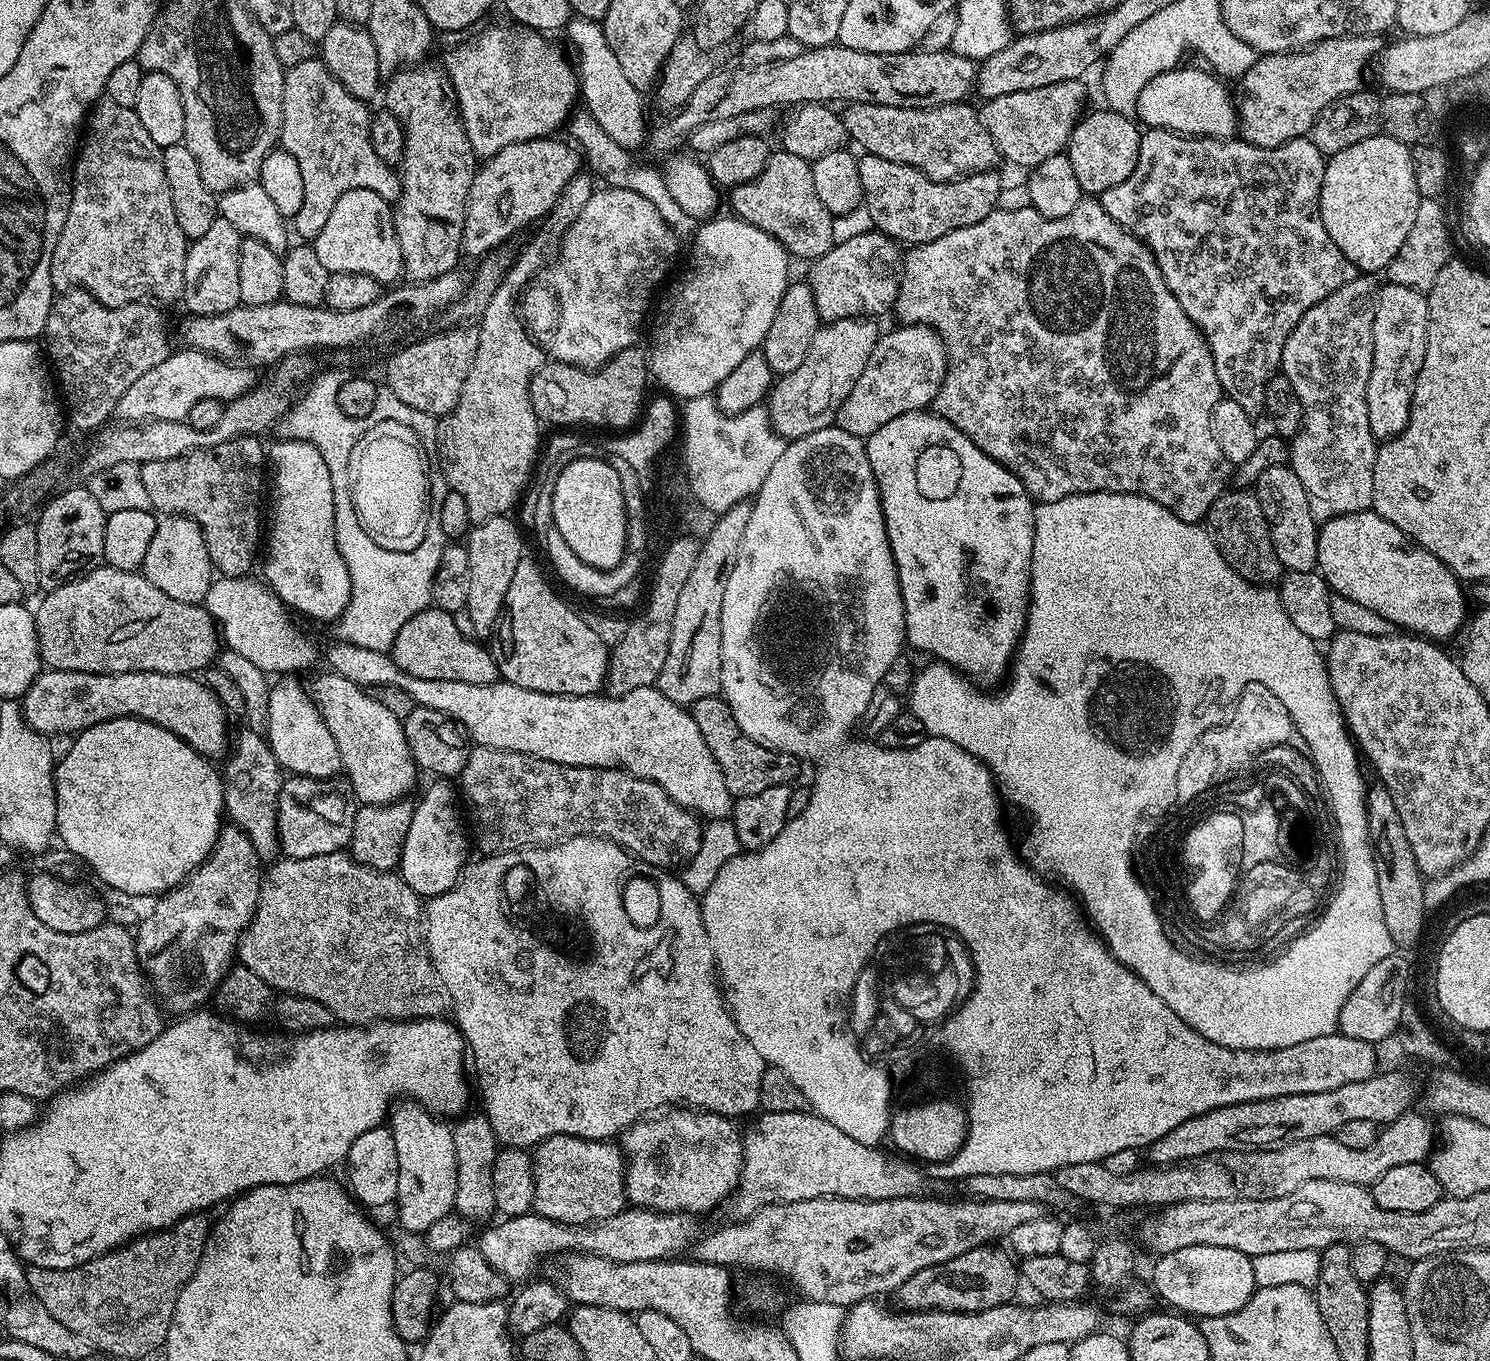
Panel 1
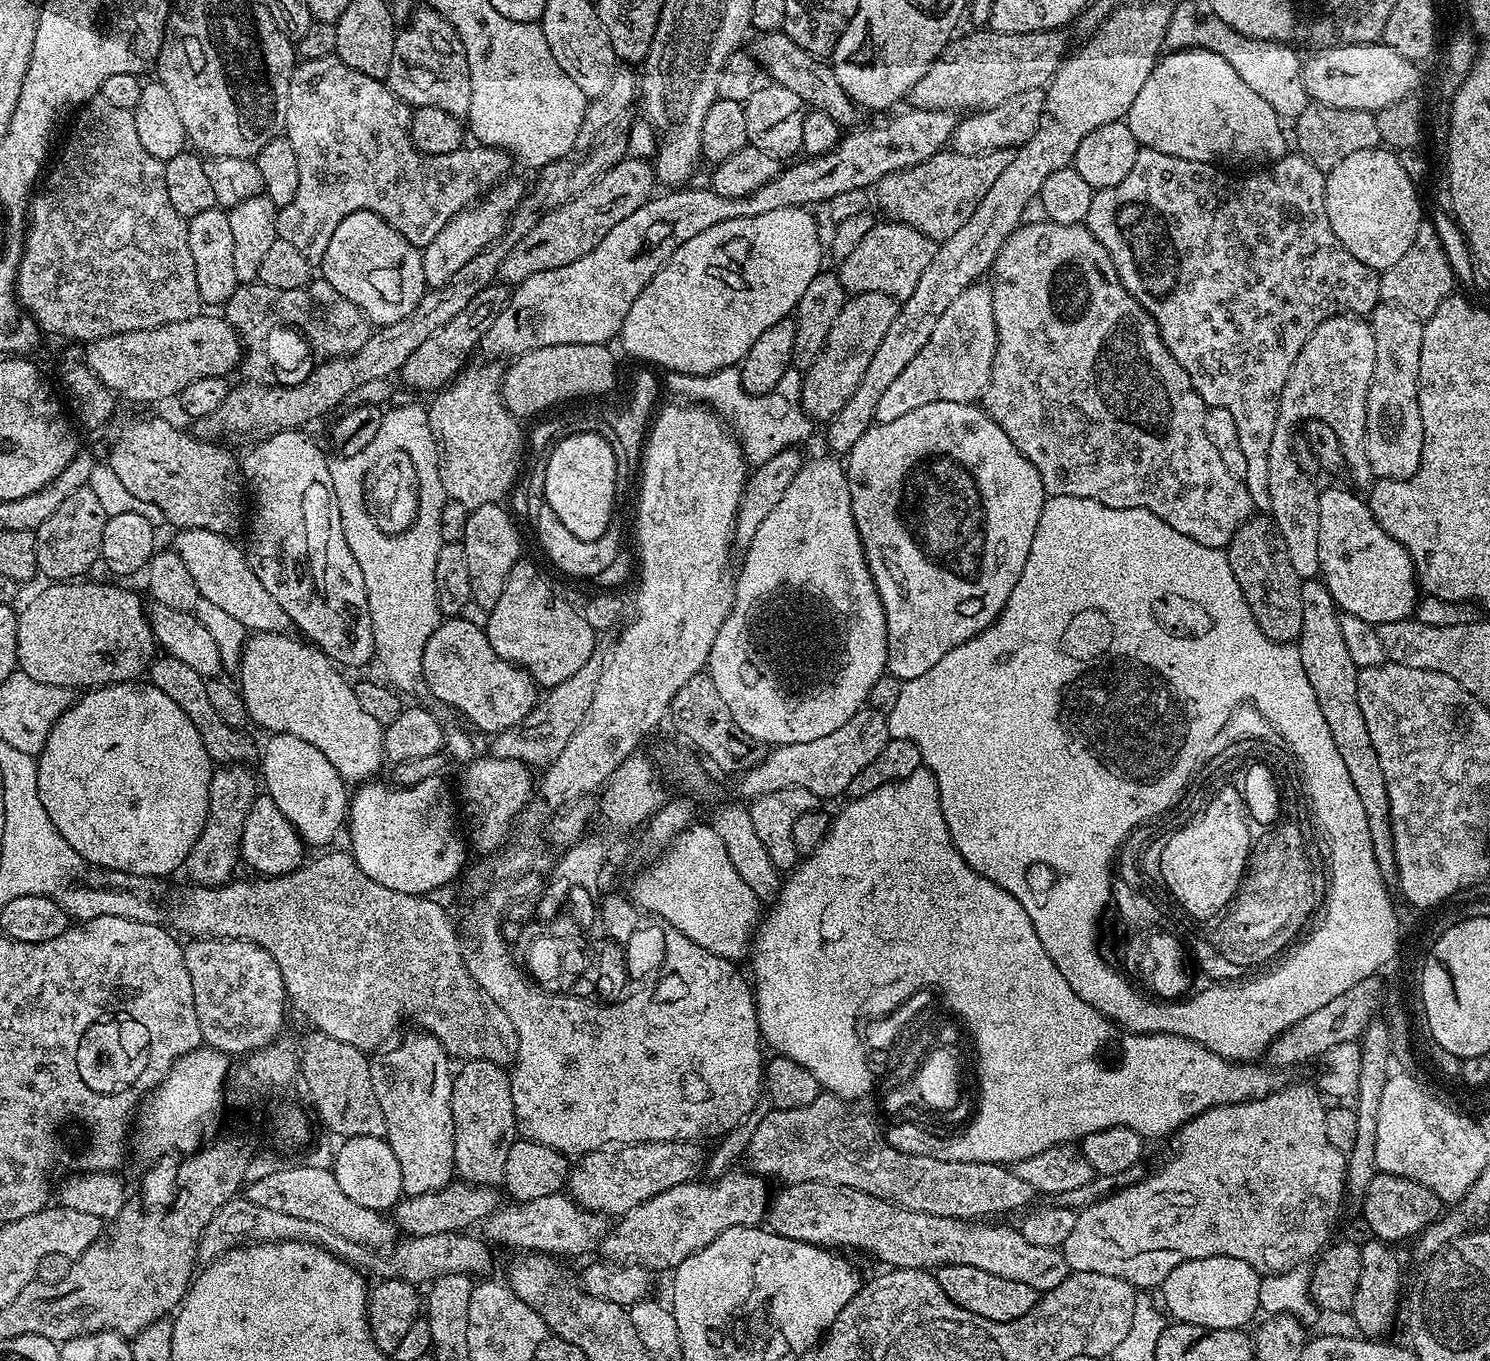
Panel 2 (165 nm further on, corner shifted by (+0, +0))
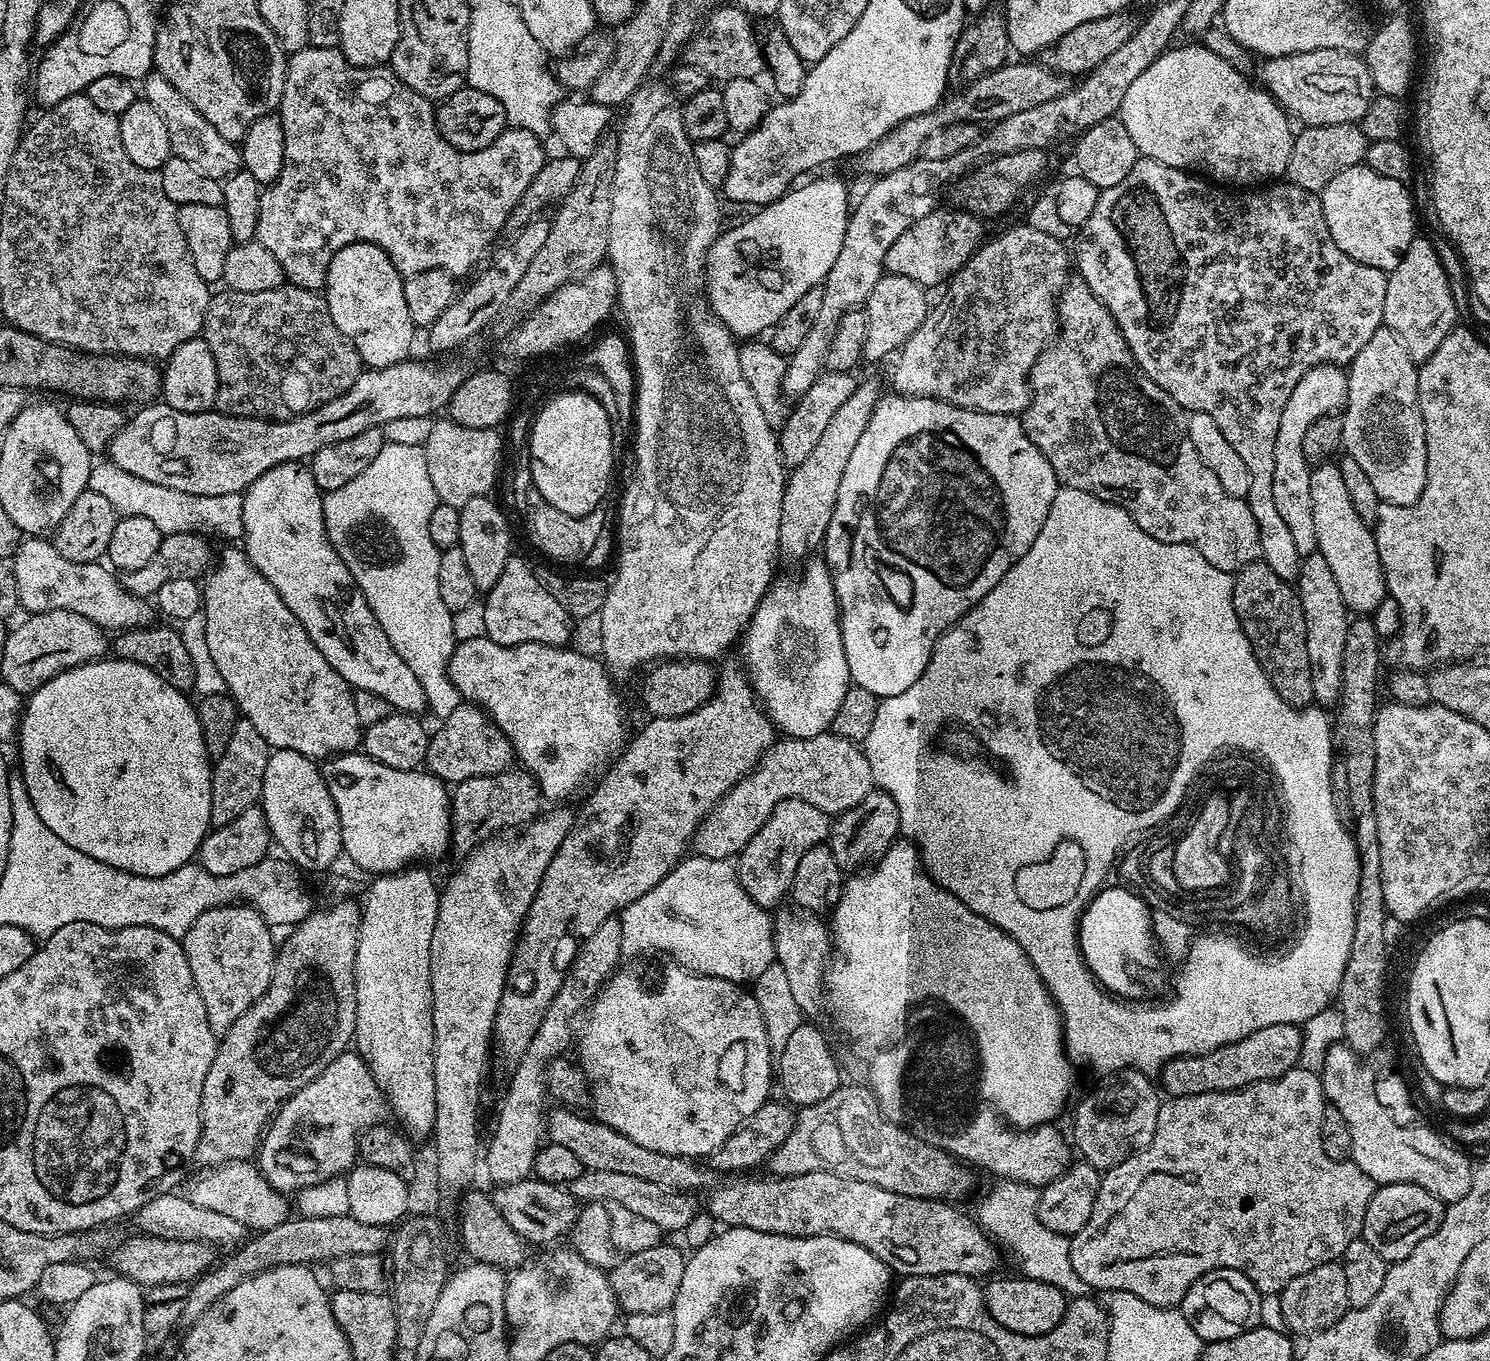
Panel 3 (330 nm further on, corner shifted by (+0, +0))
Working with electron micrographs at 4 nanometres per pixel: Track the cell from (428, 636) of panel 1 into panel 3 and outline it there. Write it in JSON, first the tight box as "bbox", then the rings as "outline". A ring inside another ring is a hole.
{"bbox":[448,635,626,801],"outline":[[[484,635],[459,641],[448,663],[452,685],[465,701],[487,712],[500,727],[504,737],[512,743],[515,759],[538,782],[545,801],[564,800],[583,780],[599,777],[626,747],[624,708],[616,697],[613,677],[607,667],[593,656],[583,656],[572,646],[555,648],[538,642],[506,646]]]}

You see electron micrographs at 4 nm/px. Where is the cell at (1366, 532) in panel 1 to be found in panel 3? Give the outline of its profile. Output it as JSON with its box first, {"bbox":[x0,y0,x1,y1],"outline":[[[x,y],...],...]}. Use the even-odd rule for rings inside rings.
{"bbox":[1310,463,1386,614],"outline":[[[1339,463],[1317,464],[1310,474],[1310,498],[1314,502],[1314,538],[1322,558],[1326,558],[1334,578],[1338,581],[1338,590],[1342,593],[1342,602],[1352,614],[1371,614],[1386,595],[1384,571],[1378,558],[1378,546],[1373,529],[1358,518],[1350,494],[1346,494],[1346,485],[1342,482],[1342,470]]]}

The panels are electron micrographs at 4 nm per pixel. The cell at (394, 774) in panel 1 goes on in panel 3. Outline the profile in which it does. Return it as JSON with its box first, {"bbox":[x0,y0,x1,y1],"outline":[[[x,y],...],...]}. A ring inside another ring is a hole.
{"bbox":[202,546,362,758],"outline":[[[228,546],[221,556],[219,553],[218,563],[207,573],[206,579],[208,581],[203,581],[202,584],[206,646],[210,650],[210,658],[214,658],[214,666],[218,666],[218,674],[222,674],[222,682],[227,694],[235,700],[239,715],[247,723],[252,724],[254,730],[258,730],[258,734],[262,734],[262,738],[266,738],[269,749],[272,750],[285,748],[313,758],[331,758],[339,756],[341,753],[355,753],[362,744],[362,725],[358,722],[358,710],[354,710],[353,689],[349,688],[348,683],[342,678],[342,674],[338,674],[338,670],[334,670],[334,666],[330,666],[330,662],[326,662],[326,658],[322,658],[322,650],[318,650],[318,646],[314,646],[314,642],[310,638],[310,634],[306,634],[302,622],[298,622],[298,618],[294,618],[290,606],[286,606],[286,602],[282,602],[278,590],[274,586],[270,586],[270,582],[266,582],[266,578],[262,578],[260,571],[249,562],[248,553],[239,547]]]}

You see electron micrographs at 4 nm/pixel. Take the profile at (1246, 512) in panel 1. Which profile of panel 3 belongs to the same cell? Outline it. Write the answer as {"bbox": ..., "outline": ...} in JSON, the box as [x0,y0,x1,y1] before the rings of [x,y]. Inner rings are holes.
{"bbox":[1232,562,1313,708],"outline":[[[1263,562],[1247,564],[1241,572],[1235,573],[1232,585],[1234,598],[1234,614],[1238,614],[1238,622],[1262,666],[1262,670],[1270,678],[1274,690],[1293,708],[1303,708],[1313,703],[1312,679],[1310,678],[1310,654],[1306,654],[1306,618],[1302,610],[1302,602],[1293,585],[1287,580],[1278,578],[1274,570]]]}

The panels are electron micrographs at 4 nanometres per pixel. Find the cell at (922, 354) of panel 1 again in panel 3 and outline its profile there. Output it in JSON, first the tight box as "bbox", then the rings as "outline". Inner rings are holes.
{"bbox":[892,222,1070,416],"outline":[[[1027,222],[1016,224],[991,240],[992,237],[981,244],[947,281],[944,297],[929,307],[922,326],[901,346],[892,372],[896,387],[893,389],[899,395],[934,398],[959,408],[1003,416],[1023,413],[1032,403],[1028,376],[1034,362],[1057,335],[1056,302],[1070,279],[1070,252],[1061,241],[1034,230]]]}

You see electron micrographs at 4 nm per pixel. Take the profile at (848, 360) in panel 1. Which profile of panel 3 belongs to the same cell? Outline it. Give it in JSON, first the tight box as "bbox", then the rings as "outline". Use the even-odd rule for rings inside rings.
{"bbox":[862,274,930,360],"outline":[[[885,274],[881,276],[878,286],[870,290],[870,298],[863,304],[862,310],[866,314],[866,342],[864,343],[863,359],[880,360],[883,356],[891,357],[899,353],[903,344],[922,326],[928,316],[930,307],[929,293],[923,284],[914,282],[905,276]]]}

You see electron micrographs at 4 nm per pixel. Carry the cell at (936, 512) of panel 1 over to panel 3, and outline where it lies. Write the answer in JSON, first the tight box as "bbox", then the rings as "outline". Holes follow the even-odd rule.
{"bbox":[822,395,1058,698],"outline":[[[891,395],[880,399],[870,418],[870,424],[866,426],[866,430],[862,430],[862,438],[858,438],[858,446],[854,446],[854,451],[846,462],[842,486],[838,486],[838,498],[822,545],[822,556],[832,574],[836,601],[840,603],[842,646],[846,650],[852,684],[857,688],[870,690],[870,694],[878,698],[902,694],[902,690],[914,686],[914,682],[922,678],[922,670],[926,670],[940,635],[957,624],[982,598],[986,598],[986,594],[990,594],[990,590],[994,590],[994,586],[1002,582],[1006,570],[1010,570],[1010,566],[1018,562],[1018,558],[1022,558],[1022,554],[1026,554],[1030,546],[1034,546],[1034,538],[1038,538],[1038,530],[1042,530],[1046,514],[1050,514],[1050,502],[1054,502],[1058,487],[1050,462],[1042,454],[1042,450],[1038,450],[1038,446],[1030,442],[1023,423],[1016,416],[975,412],[934,398]]]}

